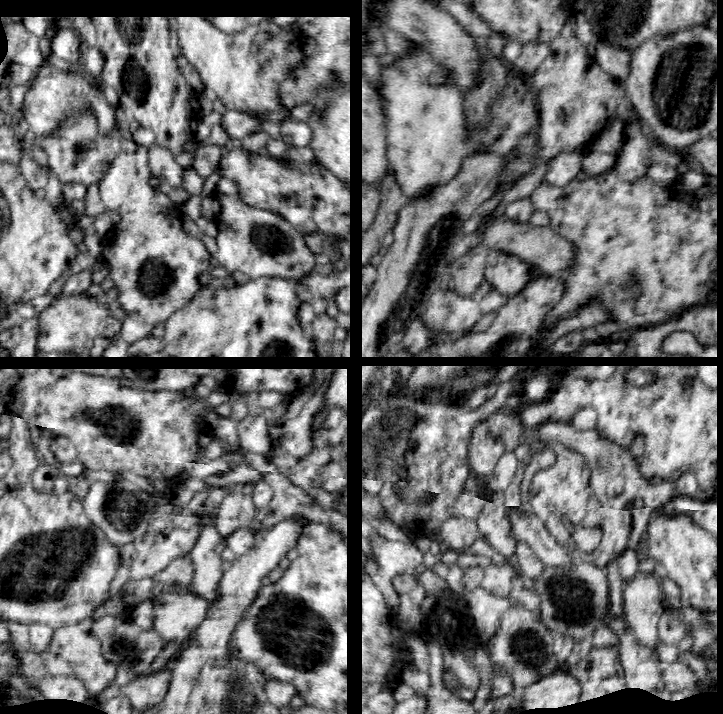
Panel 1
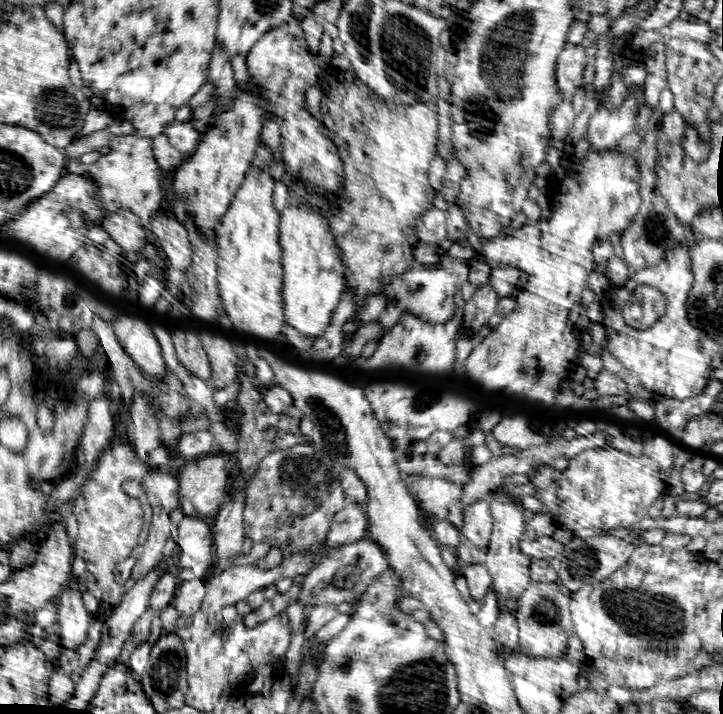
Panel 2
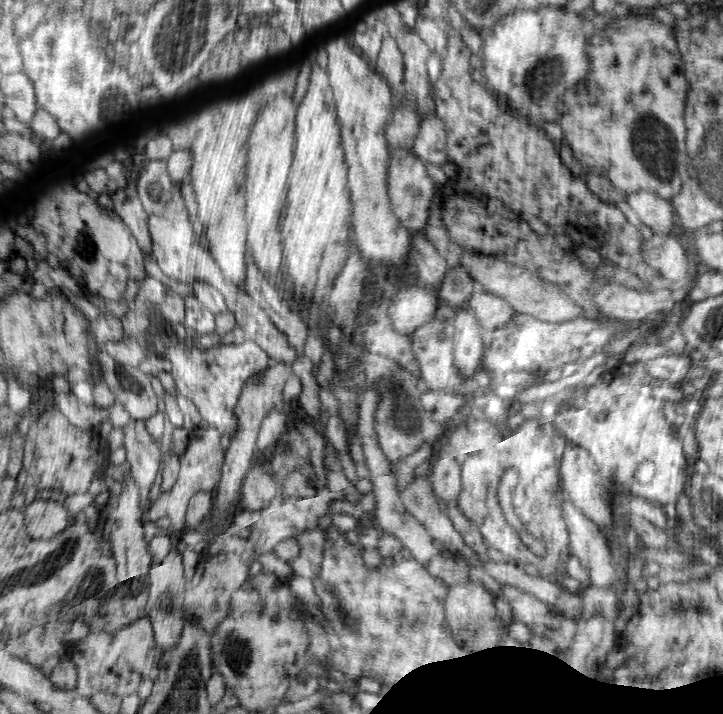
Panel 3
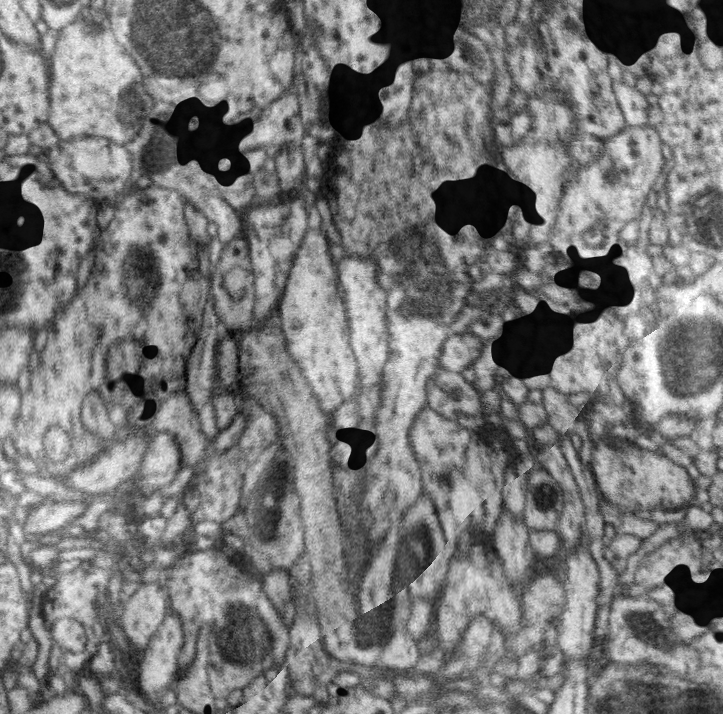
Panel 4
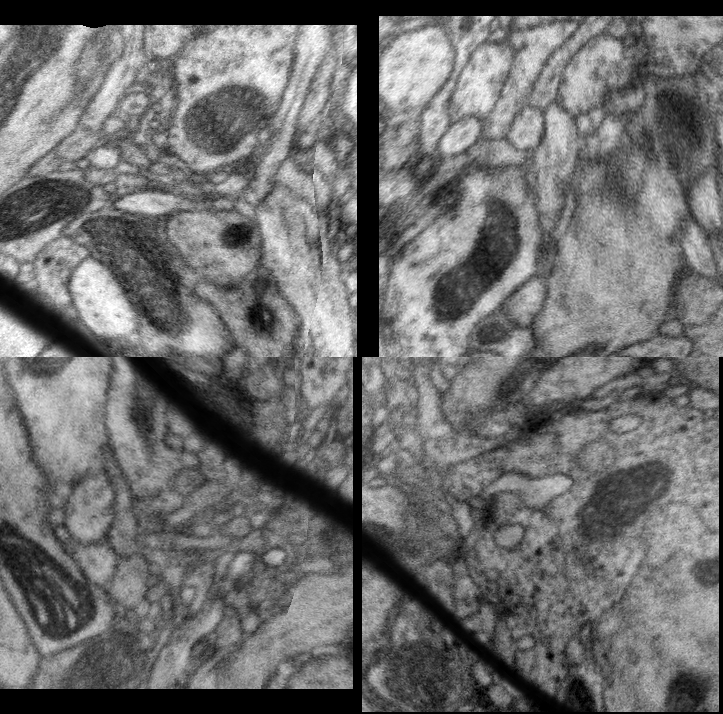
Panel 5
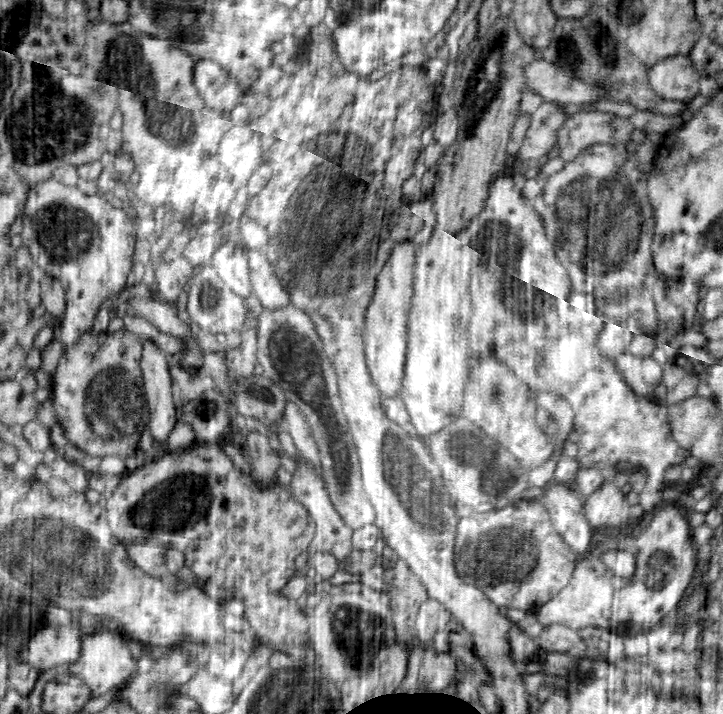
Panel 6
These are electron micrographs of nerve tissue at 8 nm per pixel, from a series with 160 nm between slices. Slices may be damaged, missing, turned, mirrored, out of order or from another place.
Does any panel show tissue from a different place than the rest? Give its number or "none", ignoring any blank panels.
5

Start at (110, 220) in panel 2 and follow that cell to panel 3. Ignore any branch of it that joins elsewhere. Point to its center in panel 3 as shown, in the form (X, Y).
(430, 149)

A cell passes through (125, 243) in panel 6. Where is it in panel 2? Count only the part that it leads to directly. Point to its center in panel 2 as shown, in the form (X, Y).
(674, 360)

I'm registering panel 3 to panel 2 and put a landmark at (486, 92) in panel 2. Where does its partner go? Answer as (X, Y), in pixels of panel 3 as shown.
(100, 92)

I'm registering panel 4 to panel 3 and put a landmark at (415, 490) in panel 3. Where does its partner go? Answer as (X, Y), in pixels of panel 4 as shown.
(309, 621)

